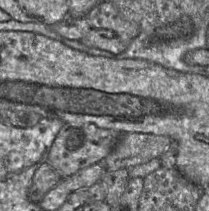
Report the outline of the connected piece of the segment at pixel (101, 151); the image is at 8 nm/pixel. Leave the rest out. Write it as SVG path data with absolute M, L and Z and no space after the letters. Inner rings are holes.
M63 124L48 155L50 164L62 177L73 176L81 169L102 162L116 146L122 133L94 124Z

